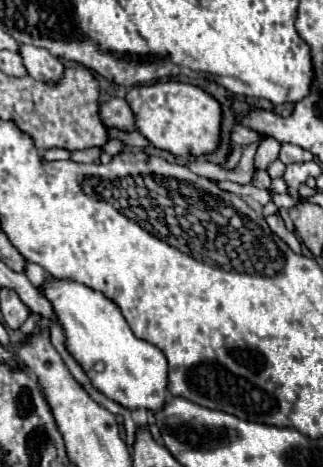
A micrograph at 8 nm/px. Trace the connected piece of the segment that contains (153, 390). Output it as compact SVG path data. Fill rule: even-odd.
M48 278L38 288L40 294L52 304L58 326L64 332L66 350L76 358L92 386L104 396L118 402L120 406L160 410L166 402L168 384L168 362L166 356L146 340L138 340L126 324L116 302L106 298L102 292L88 288L86 284L74 280ZM102 362L104 372L96 372L94 366Z

